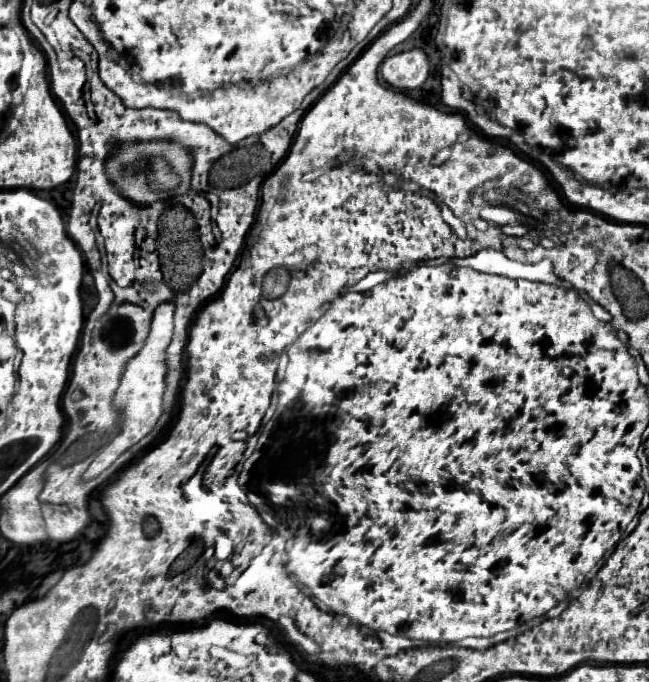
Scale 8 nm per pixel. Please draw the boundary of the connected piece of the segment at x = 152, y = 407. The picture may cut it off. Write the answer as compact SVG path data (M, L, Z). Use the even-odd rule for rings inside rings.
M163 303L155 311L155 317L151 323L151 333L149 333L145 347L141 349L141 353L135 359L129 361L125 375L121 379L119 391L113 401L123 411L123 417L125 417L123 431L109 445L105 445L101 449L99 457L89 467L89 471L85 471L83 479L93 479L101 471L105 471L123 451L127 451L131 445L135 445L139 439L143 439L157 423L157 419L161 415L161 405L155 405L155 401L161 401L161 395L165 391L165 349L171 341L171 335L173 335L173 303Z

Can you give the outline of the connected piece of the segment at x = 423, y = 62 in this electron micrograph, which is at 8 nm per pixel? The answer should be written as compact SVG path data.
M411 49L387 57L381 75L395 89L417 89L429 77L429 55L423 49Z

